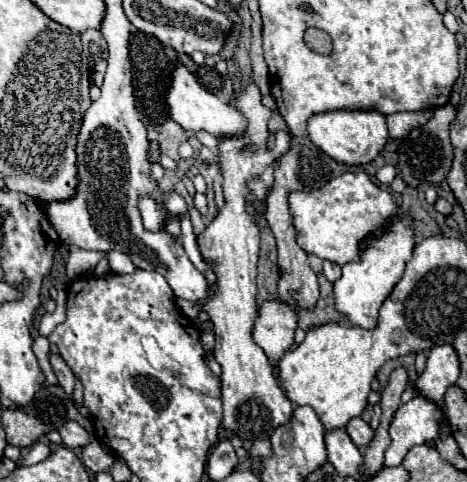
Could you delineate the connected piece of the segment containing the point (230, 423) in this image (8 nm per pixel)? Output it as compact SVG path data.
M249 84L239 98L235 100L235 106L247 116L249 126L245 130L243 138L221 138L219 140L219 166L223 172L223 194L225 194L225 206L219 210L219 214L215 216L215 220L205 228L205 232L197 237L197 243L201 248L201 254L207 258L207 262L211 262L211 266L215 266L215 274L219 278L219 286L209 290L209 300L207 306L203 306L203 310L211 316L211 322L215 326L215 360L221 364L223 372L221 372L221 384L223 384L223 428L231 430L233 434L237 434L241 440L267 440L275 428L289 424L291 416L293 416L293 404L289 402L289 398L283 394L281 386L277 384L277 378L273 376L273 366L269 362L269 358L265 356L265 352L255 344L251 332L253 332L253 324L257 318L257 304L255 304L255 274L257 274L257 258L259 258L259 224L255 220L255 216L251 212L247 212L247 198L249 196L249 188L247 182L255 180L277 156L267 150L267 122L273 114L271 108L263 106L261 102L261 94L259 88L255 84Z

